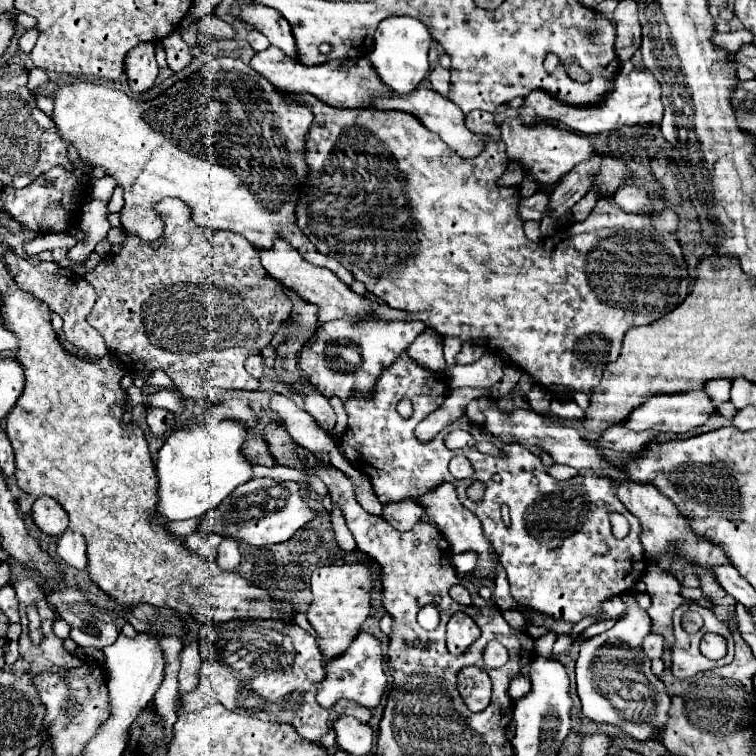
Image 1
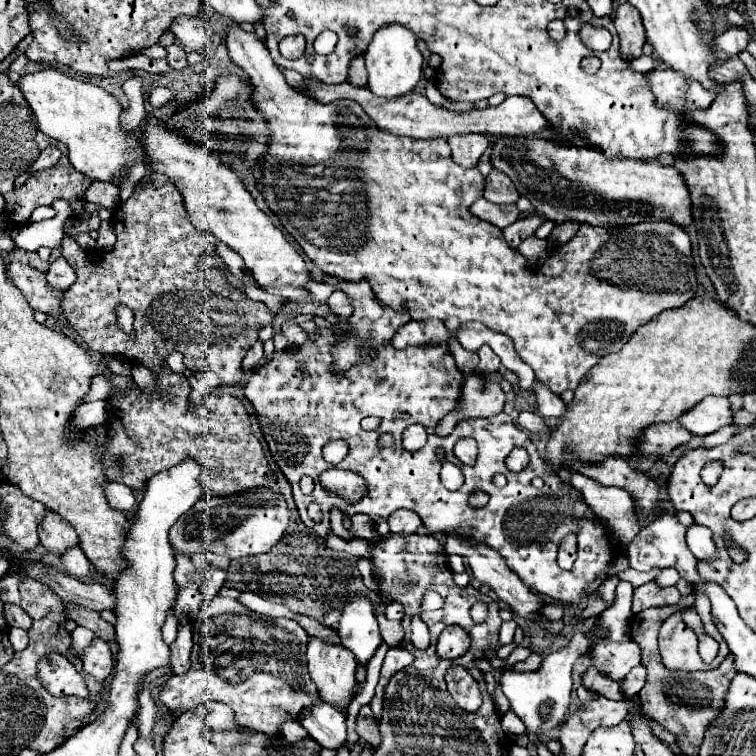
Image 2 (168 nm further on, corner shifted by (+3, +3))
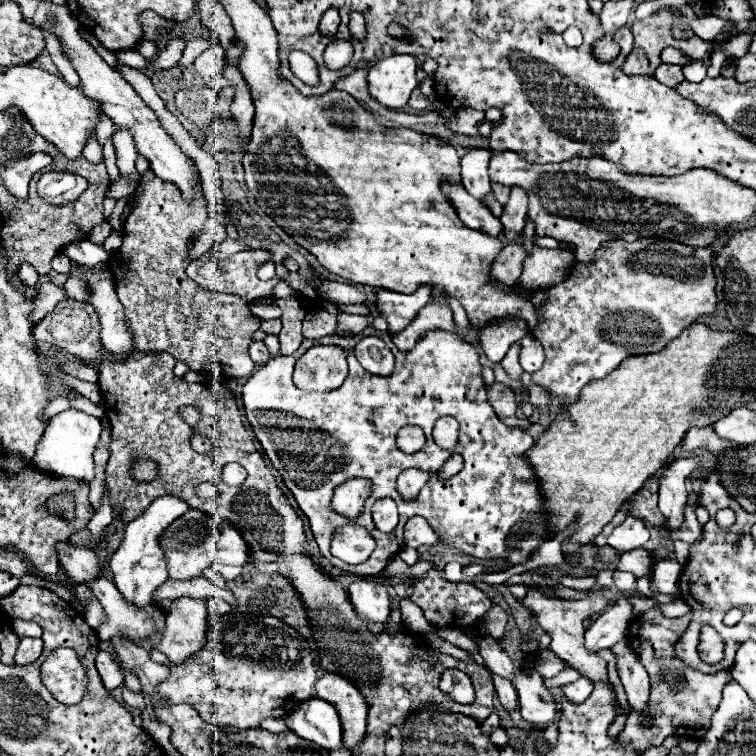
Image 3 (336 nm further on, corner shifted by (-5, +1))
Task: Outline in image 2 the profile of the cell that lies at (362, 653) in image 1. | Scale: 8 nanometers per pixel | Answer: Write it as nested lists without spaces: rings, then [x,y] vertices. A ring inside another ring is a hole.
[[[364,595],[352,597],[350,603],[344,607],[338,635],[340,641],[354,653],[356,661],[362,667],[366,667],[368,661],[378,651],[382,635],[374,619],[372,603]]]

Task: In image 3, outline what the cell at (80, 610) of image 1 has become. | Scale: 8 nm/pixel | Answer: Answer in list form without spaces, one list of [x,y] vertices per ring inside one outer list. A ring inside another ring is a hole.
[[[100,651],[96,655],[96,669],[98,669],[98,675],[100,679],[104,681],[104,687],[108,691],[114,691],[116,687],[120,687],[124,683],[124,677],[122,677],[122,671],[118,667],[118,663],[110,657],[110,653],[106,651]]]

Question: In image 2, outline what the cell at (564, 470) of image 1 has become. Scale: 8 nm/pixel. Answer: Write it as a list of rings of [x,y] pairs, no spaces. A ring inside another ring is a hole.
[[[572,471],[570,477],[572,485],[584,493],[586,503],[594,509],[594,513],[608,521],[614,541],[628,545],[640,531],[636,515],[632,513],[632,499],[628,497],[628,493],[618,487],[604,487],[578,471]]]

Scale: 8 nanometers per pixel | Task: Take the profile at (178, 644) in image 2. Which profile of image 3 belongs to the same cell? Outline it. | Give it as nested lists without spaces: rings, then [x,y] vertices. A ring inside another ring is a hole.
[[[178,597],[172,603],[166,615],[166,631],[158,645],[158,651],[162,651],[170,663],[182,663],[204,647],[206,609],[206,599]]]

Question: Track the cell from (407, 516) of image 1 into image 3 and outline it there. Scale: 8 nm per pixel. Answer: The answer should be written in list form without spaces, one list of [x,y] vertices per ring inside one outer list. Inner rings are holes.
[[[424,517],[408,519],[408,523],[404,527],[404,543],[408,547],[420,549],[424,545],[434,545],[438,541],[440,541],[440,537],[436,537],[436,533],[432,531],[432,527],[428,525],[428,521]]]

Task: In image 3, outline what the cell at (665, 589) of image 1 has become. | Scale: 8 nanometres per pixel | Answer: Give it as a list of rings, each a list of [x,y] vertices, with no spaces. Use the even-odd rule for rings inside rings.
[[[654,615],[650,621],[644,621],[638,617],[630,625],[628,641],[632,651],[636,651],[640,663],[648,671],[652,679],[650,687],[650,697],[648,697],[648,713],[652,715],[652,727],[640,727],[640,713],[632,711],[628,713],[628,733],[620,733],[622,743],[630,743],[638,751],[644,751],[650,745],[662,745],[662,741],[668,735],[676,737],[692,737],[698,739],[708,731],[708,723],[712,713],[716,711],[720,699],[722,699],[722,689],[726,681],[730,679],[730,671],[718,671],[718,673],[702,673],[692,667],[688,667],[684,661],[678,659],[674,645],[676,639],[686,631],[690,623],[690,615],[684,615],[680,619],[668,619],[664,615]]]

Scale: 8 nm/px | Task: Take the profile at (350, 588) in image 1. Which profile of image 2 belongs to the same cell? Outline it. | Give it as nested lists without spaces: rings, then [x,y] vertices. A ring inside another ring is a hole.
[[[308,635],[308,671],[320,697],[342,709],[356,695],[356,659],[344,645],[330,645]]]

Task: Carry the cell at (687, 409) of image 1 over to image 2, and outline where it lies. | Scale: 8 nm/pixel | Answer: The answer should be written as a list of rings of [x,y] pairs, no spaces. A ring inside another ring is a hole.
[[[704,397],[700,405],[694,405],[688,413],[676,419],[692,435],[710,435],[722,425],[732,423],[732,411],[726,397]]]

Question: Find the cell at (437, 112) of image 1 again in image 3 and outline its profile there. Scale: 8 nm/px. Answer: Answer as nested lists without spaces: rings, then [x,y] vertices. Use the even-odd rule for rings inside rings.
[[[468,149],[462,157],[462,185],[466,191],[484,201],[490,193],[490,179],[488,179],[488,161],[492,151],[488,149]]]

